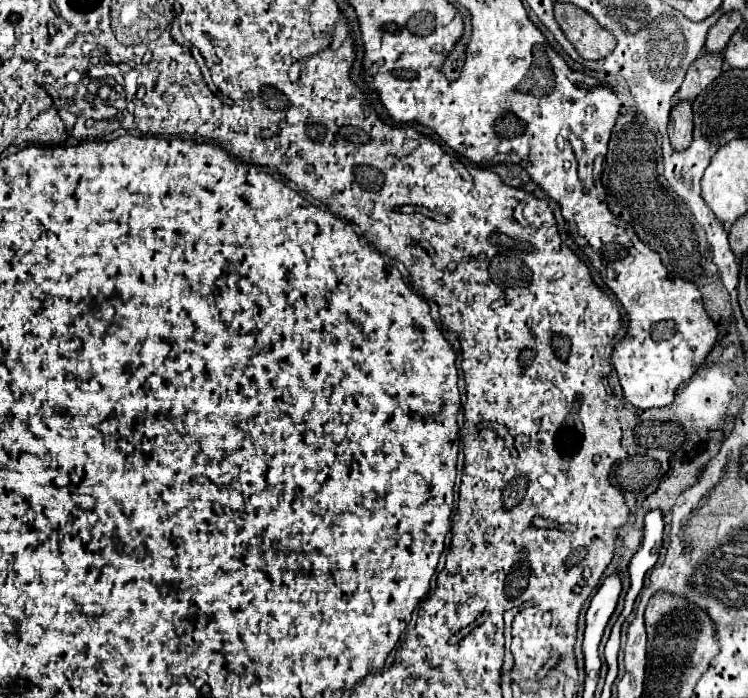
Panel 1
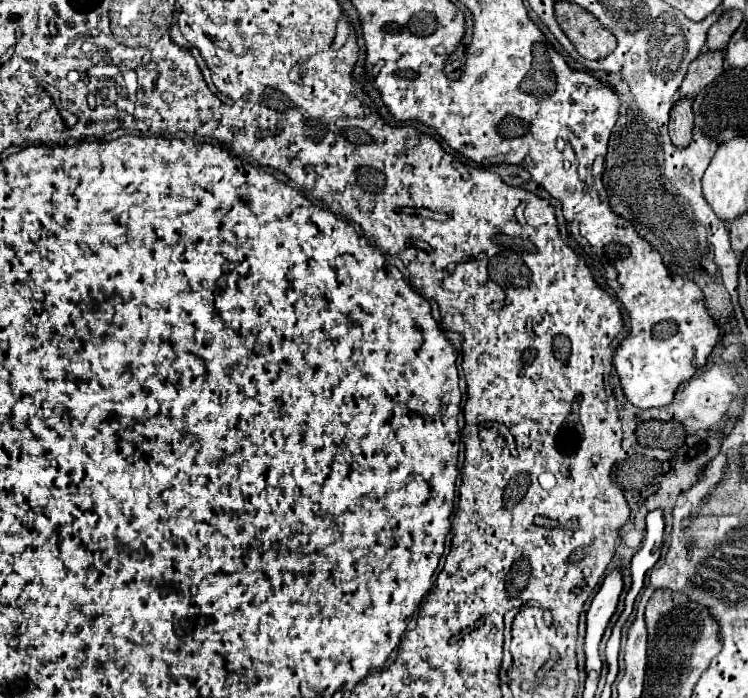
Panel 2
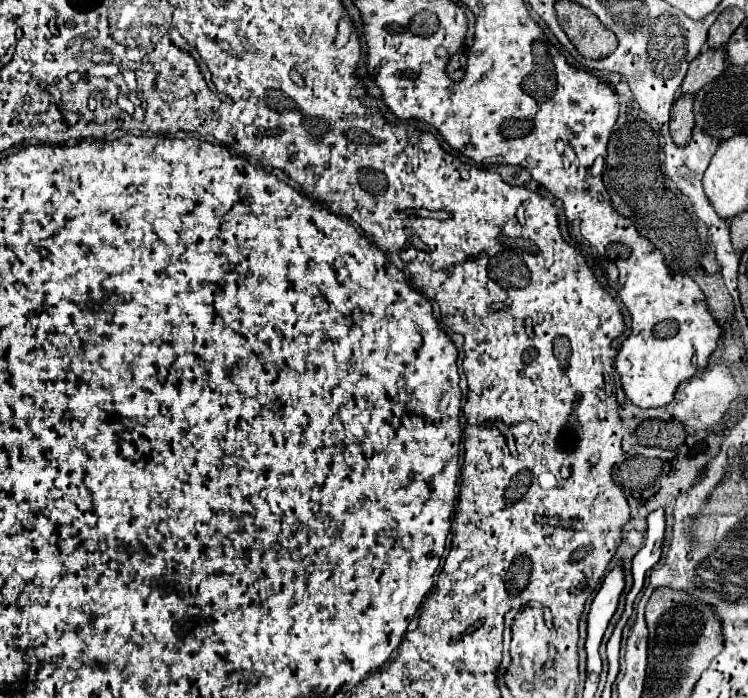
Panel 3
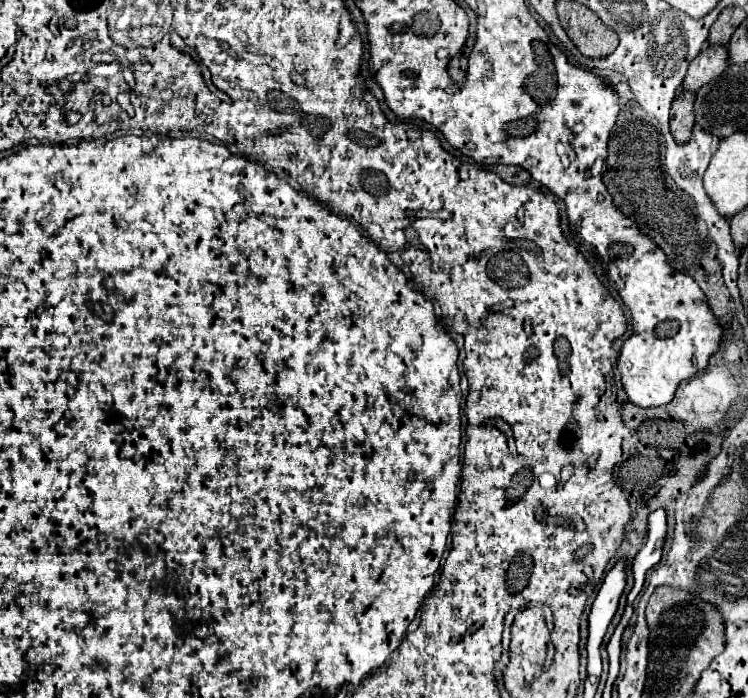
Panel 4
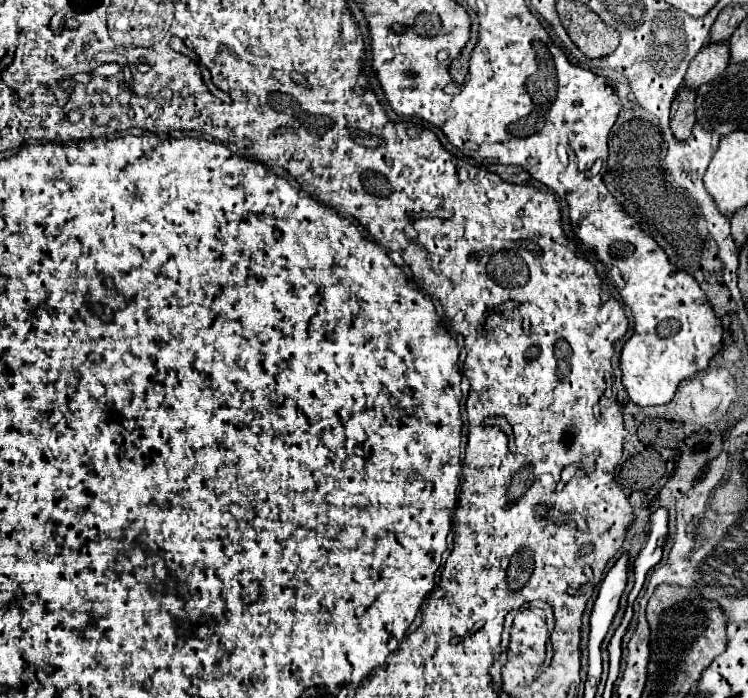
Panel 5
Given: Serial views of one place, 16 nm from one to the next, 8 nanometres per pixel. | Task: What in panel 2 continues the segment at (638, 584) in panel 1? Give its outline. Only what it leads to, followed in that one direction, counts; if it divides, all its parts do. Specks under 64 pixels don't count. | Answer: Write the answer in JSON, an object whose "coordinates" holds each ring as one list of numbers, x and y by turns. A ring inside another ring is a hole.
{"coordinates":[[654,510,646,516,646,530,644,530,644,542,640,546,640,550,634,554,632,562,630,562,630,576,632,576,632,586,626,594,626,608,620,614,620,622,624,624,626,616,630,616,632,612,632,604,638,596,638,592,642,590,644,584,644,576,646,572,658,562,660,558,660,548,662,548,662,536,664,536,664,518,662,518,662,510]]}

